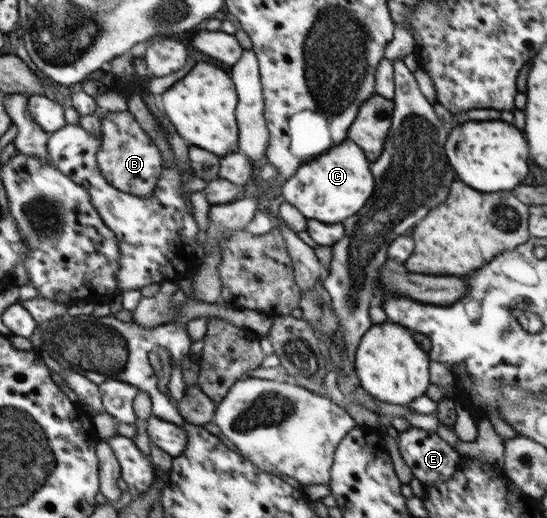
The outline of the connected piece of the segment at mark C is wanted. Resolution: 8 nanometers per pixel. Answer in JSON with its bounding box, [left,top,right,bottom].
[278,141,375,224]

